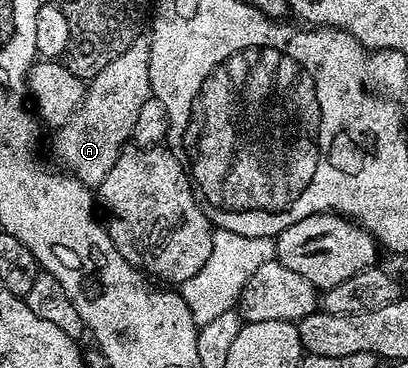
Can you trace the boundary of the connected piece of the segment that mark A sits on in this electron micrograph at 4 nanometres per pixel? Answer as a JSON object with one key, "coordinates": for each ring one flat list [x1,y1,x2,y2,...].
{"coordinates":[[139,35,126,51,121,52,112,63,108,63,99,74,88,81,86,95,80,107,56,130,50,149,54,157,70,176,80,179,80,183,97,187,112,171,112,163,120,159,122,150,134,136,136,118,140,107,152,96,148,59,150,58,149,36]]}

